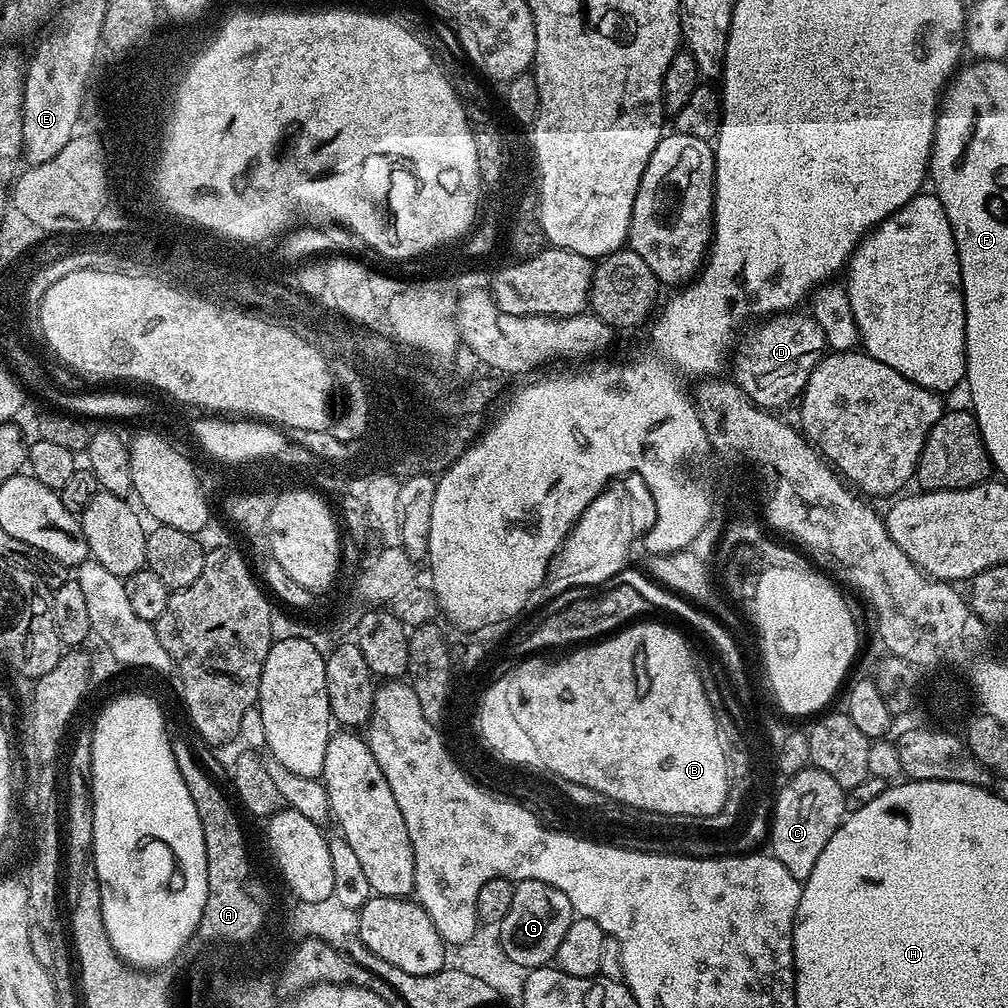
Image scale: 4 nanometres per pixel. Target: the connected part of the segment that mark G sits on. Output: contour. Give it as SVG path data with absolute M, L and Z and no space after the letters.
M521 880L516 884L506 918L498 925L502 949L511 961L529 970L551 965L573 919L570 898L562 890L554 890L546 880Z

